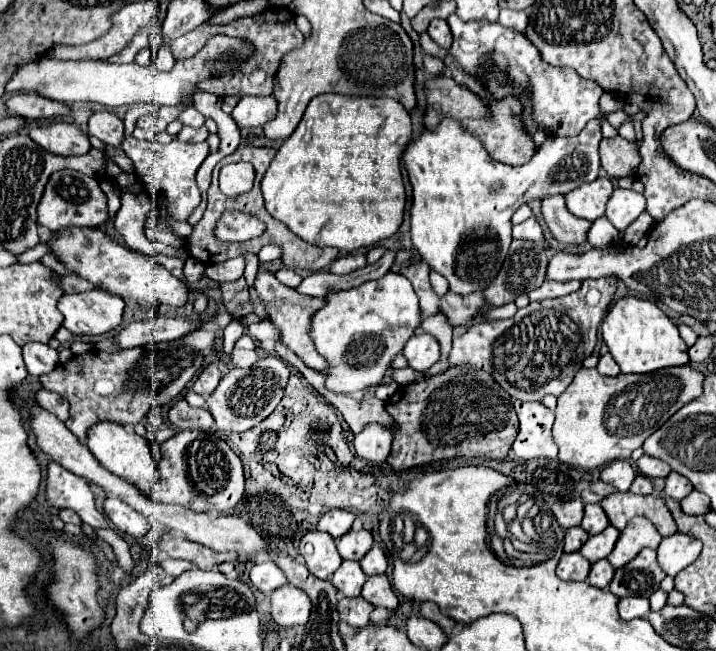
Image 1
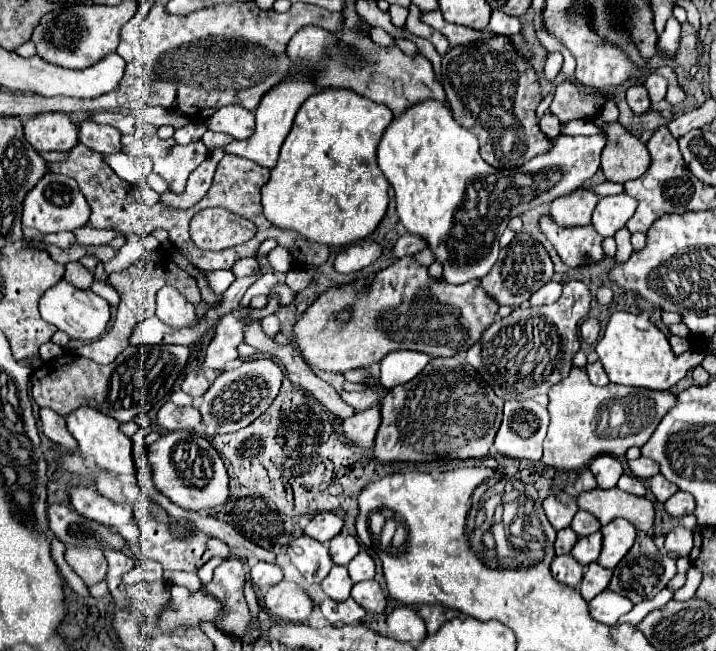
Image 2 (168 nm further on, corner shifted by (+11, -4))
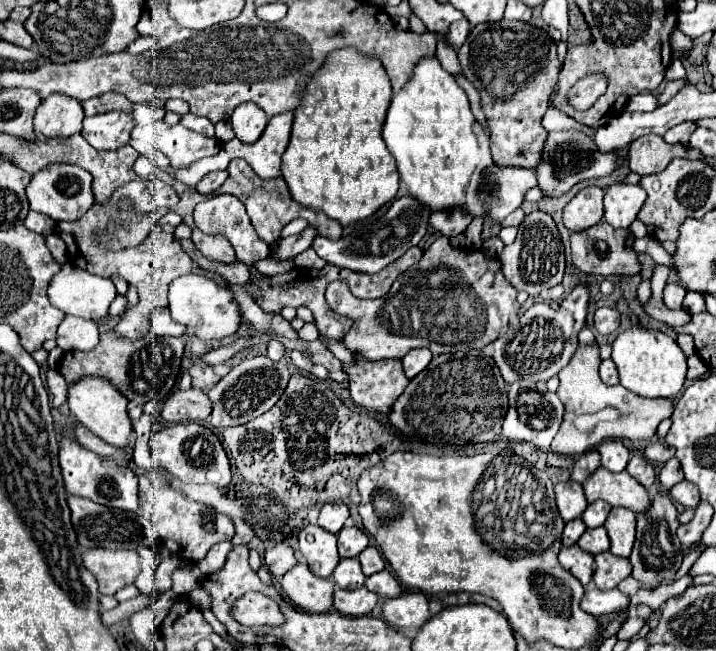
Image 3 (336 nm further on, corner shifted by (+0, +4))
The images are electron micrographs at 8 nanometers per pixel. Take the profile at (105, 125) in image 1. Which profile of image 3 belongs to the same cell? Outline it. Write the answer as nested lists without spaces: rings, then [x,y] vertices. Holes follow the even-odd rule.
[[[107,111],[101,115],[85,117],[83,137],[99,151],[113,151],[129,143],[131,129],[135,127],[133,115],[127,111]]]

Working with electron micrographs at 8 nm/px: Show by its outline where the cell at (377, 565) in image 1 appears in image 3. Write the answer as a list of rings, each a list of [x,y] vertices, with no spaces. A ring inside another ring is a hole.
[[[369,545],[369,547],[359,555],[359,561],[361,561],[363,573],[365,573],[367,577],[385,569],[385,561],[383,561],[381,553],[377,551],[377,547],[371,547],[371,545]]]

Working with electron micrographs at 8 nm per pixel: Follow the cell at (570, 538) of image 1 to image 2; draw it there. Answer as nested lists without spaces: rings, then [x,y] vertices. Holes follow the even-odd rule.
[[[570,527],[560,529],[558,535],[556,535],[556,555],[570,553],[572,547],[576,545],[576,541],[578,541],[578,537],[576,537],[576,533]]]

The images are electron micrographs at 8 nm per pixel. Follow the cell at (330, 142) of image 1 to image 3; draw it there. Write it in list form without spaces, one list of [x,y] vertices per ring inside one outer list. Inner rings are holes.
[[[343,49],[333,51],[325,59],[325,65],[319,69],[319,73],[315,73],[315,79],[307,83],[301,107],[293,111],[295,119],[291,127],[291,141],[281,159],[283,179],[287,181],[287,187],[297,203],[323,211],[345,227],[367,219],[397,195],[399,173],[393,155],[381,139],[381,127],[391,97],[393,91],[387,73],[377,59],[371,59],[371,55],[359,55],[359,51]]]

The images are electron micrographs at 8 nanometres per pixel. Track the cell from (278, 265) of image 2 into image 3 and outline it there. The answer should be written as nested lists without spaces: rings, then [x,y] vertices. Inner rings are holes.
[[[405,195],[395,199],[393,205],[379,219],[373,219],[373,225],[371,225],[371,219],[357,223],[357,231],[355,227],[345,229],[339,241],[317,237],[313,243],[313,249],[321,259],[325,259],[331,265],[339,265],[343,269],[351,269],[359,273],[377,273],[389,263],[397,261],[409,247],[419,245],[419,241],[429,231],[431,213],[433,211],[427,211],[427,207],[419,207],[419,203],[411,199],[411,195]]]

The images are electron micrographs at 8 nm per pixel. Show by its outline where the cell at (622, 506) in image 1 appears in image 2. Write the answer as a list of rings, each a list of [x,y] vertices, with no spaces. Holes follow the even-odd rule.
[[[596,487],[594,491],[580,493],[578,507],[592,513],[602,525],[608,525],[616,517],[624,517],[632,525],[636,525],[638,531],[654,531],[652,501],[646,497],[624,493],[618,487],[610,491]]]

